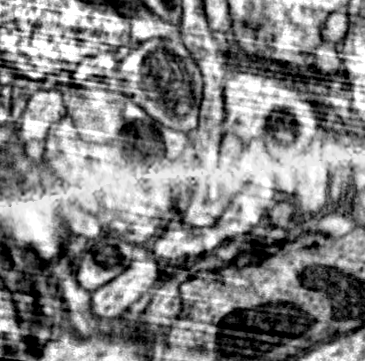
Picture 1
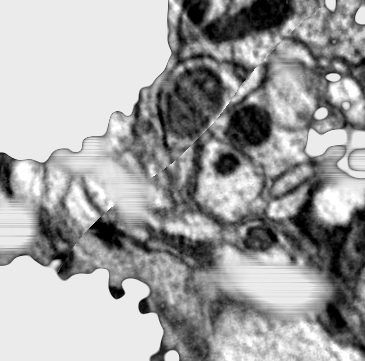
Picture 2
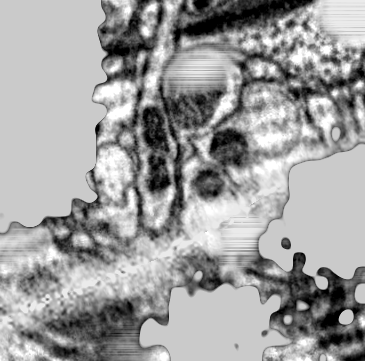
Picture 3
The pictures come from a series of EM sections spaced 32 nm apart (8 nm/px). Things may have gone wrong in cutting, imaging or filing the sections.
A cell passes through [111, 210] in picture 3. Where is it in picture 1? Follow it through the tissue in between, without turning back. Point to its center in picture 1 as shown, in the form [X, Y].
[199, 212]

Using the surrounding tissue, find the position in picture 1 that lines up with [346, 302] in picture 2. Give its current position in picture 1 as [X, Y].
[20, 321]

